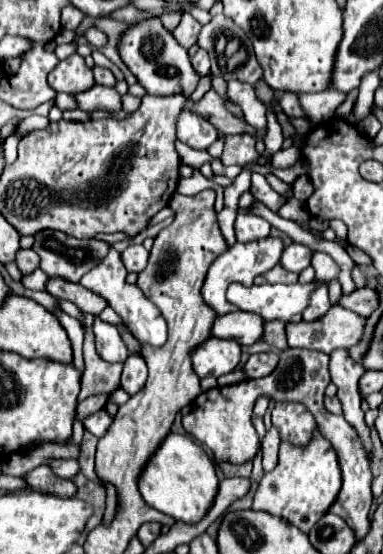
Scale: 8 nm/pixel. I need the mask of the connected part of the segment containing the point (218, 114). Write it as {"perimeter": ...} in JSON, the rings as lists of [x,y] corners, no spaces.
{"perimeter":[[[213,88],[199,102],[187,100],[185,110],[199,112],[205,120],[209,120],[215,128],[223,130],[225,134],[241,134],[241,132],[247,132],[247,134],[251,134],[253,138],[259,138],[259,140],[263,140],[265,134],[267,134],[267,128],[263,128],[263,130],[251,128],[245,120],[241,120],[233,112],[229,112],[225,108],[225,104],[223,104],[223,98]]]}

